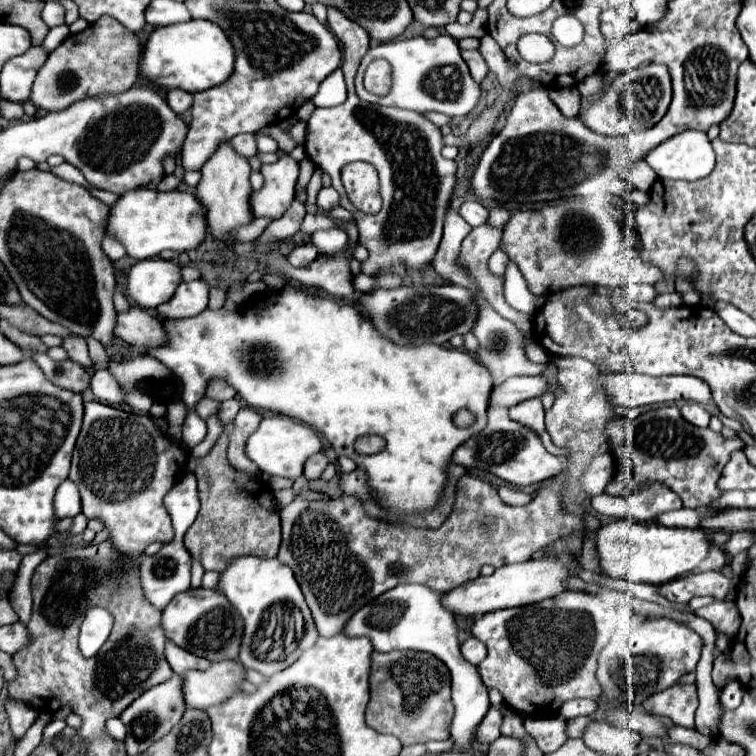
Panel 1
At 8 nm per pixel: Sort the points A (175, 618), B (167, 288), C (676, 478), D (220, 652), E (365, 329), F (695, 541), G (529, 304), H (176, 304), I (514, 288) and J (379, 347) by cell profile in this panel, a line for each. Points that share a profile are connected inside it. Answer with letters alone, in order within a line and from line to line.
A D
B
C
E J
F
G I
H

